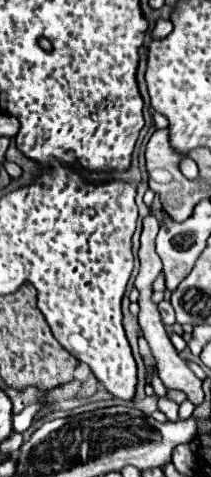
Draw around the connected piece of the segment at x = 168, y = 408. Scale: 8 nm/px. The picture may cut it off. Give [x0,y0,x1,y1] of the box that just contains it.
[157,397,179,421]

